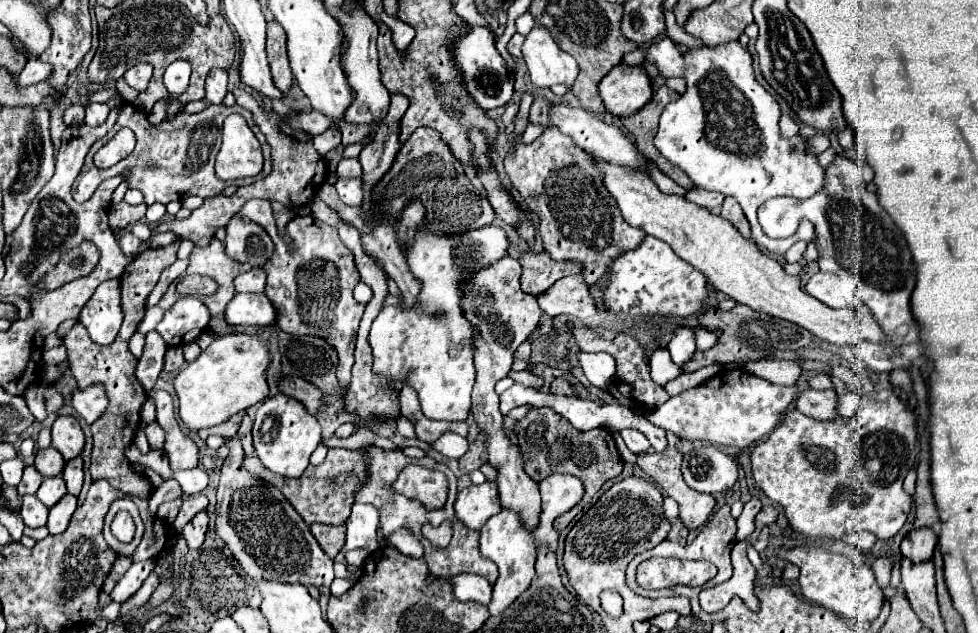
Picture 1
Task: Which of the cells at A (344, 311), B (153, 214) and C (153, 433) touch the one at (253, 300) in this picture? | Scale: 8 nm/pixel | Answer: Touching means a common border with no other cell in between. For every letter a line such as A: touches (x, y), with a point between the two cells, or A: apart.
A: touches (272, 306)
B: apart
C: apart

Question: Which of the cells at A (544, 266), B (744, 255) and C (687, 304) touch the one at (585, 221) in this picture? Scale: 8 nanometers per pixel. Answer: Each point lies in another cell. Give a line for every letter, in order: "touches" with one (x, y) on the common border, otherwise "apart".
A: touches (565, 259)
B: touches (616, 201)
C: touches (620, 255)

